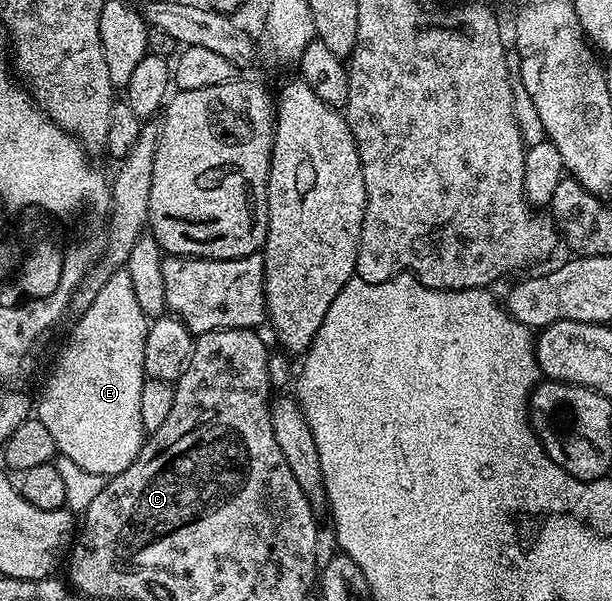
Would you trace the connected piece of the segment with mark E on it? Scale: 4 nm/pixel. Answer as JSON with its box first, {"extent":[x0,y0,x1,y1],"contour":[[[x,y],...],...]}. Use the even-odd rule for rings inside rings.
{"extent":[34,268,150,477],"contour":[[[125,268],[114,270],[112,276],[101,286],[99,292],[93,298],[92,304],[89,305],[83,314],[77,317],[76,321],[78,322],[71,330],[66,344],[56,356],[52,368],[52,375],[47,378],[38,402],[36,400],[34,412],[40,422],[44,424],[44,428],[51,433],[61,455],[70,458],[72,462],[76,462],[76,464],[86,470],[86,472],[105,477],[114,477],[124,471],[125,468],[128,468],[129,464],[132,464],[136,456],[141,452],[142,445],[146,439],[146,431],[143,428],[143,420],[141,419],[140,393],[146,379],[145,370],[143,368],[144,340],[147,339],[147,328],[150,322],[149,319],[144,316],[140,304],[137,303],[136,292],[133,291],[132,278]]]}

